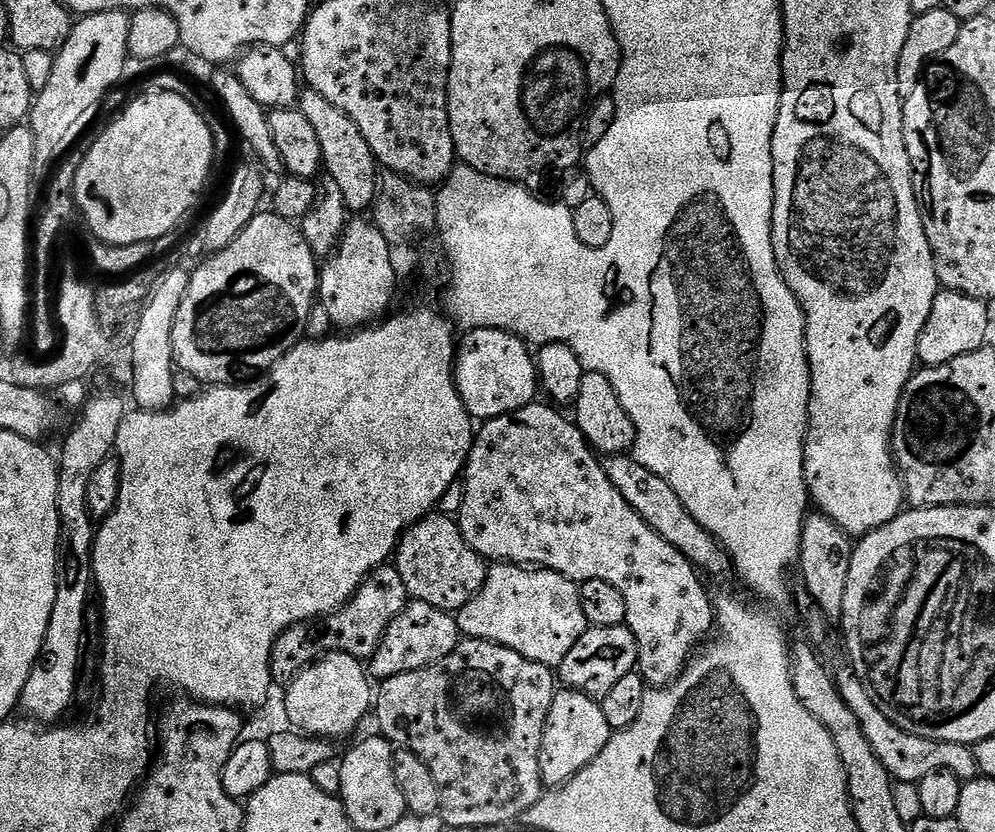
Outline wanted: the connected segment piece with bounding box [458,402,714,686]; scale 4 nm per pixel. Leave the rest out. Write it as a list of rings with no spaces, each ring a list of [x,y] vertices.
[[[540,403],[527,404],[517,412],[479,425],[462,473],[464,497],[458,515],[462,538],[488,562],[549,568],[577,582],[610,582],[626,598],[626,627],[638,642],[640,675],[649,686],[673,684],[684,673],[701,641],[713,631],[713,597],[708,597],[698,569],[666,538],[650,530],[634,506],[614,490],[601,457],[588,447],[578,426],[569,417],[567,420],[559,407]]]

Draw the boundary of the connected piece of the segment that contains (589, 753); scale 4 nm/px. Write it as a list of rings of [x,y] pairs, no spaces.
[[[561,687],[552,699],[542,734],[540,773],[545,785],[549,789],[558,788],[575,778],[583,768],[590,766],[590,762],[594,762],[594,758],[598,758],[598,754],[602,754],[613,731],[597,701],[573,688]]]

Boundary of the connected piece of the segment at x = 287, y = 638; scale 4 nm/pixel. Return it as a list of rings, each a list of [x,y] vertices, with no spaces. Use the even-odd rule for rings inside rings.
[[[391,563],[381,564],[372,571],[367,580],[360,583],[356,593],[338,610],[327,612],[325,616],[316,616],[313,620],[298,622],[276,639],[270,658],[273,685],[292,684],[298,674],[302,674],[302,670],[331,652],[345,652],[361,662],[371,661],[390,622],[394,622],[394,618],[402,614],[408,603],[410,597],[402,582],[402,574],[398,574],[398,570]]]

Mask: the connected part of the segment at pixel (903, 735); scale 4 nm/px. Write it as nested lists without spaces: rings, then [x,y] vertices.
[[[844,666],[840,673],[838,671],[835,673],[834,679],[846,706],[854,710],[866,739],[870,741],[870,746],[874,746],[874,754],[878,754],[878,762],[886,766],[893,781],[919,784],[922,778],[926,778],[926,774],[930,774],[930,770],[950,770],[961,782],[977,779],[976,759],[969,745],[927,740],[918,734],[910,734],[902,730],[894,722],[890,722],[886,714],[878,710],[878,706],[874,706],[874,698],[870,698],[866,686],[854,675],[851,667]]]

